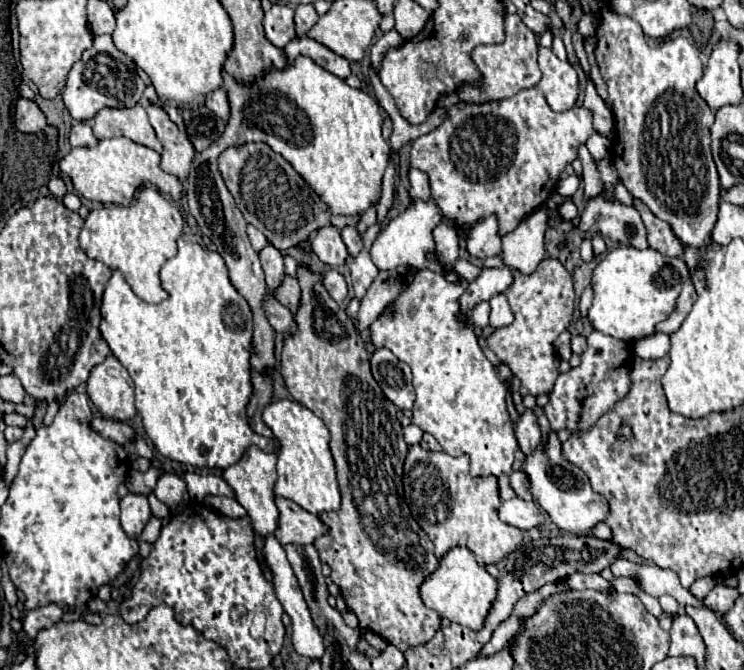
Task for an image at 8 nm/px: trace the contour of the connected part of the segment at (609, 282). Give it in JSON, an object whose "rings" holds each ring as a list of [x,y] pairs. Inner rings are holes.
{"rings":[[[619,246],[593,270],[593,304],[587,318],[595,330],[631,342],[639,336],[651,334],[655,324],[663,322],[675,310],[675,300],[687,278],[687,266],[681,258],[663,256],[653,248],[637,250],[633,246]]]}

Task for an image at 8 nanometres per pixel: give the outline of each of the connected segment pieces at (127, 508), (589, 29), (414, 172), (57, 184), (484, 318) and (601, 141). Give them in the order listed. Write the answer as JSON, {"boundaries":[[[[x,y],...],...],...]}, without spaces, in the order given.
{"boundaries":[[[[127,494],[121,500],[121,526],[129,538],[139,538],[151,518],[151,508],[145,494]]],[[[584,13],[578,22],[577,29],[583,37],[595,35],[596,24],[593,15]]],[[[417,168],[409,170],[409,194],[411,200],[429,200],[431,198],[431,188],[425,172],[419,172]]],[[[51,178],[49,180],[49,184],[47,184],[47,188],[49,188],[49,192],[51,192],[51,196],[55,196],[57,200],[63,200],[63,196],[65,196],[65,182],[61,180],[61,178]]],[[[479,302],[473,312],[471,312],[471,322],[477,328],[485,328],[489,326],[489,302]]],[[[593,132],[593,134],[589,136],[589,140],[587,140],[587,148],[589,148],[590,154],[596,160],[609,156],[611,147],[611,142],[607,140],[607,138],[599,136],[597,132]]]]}

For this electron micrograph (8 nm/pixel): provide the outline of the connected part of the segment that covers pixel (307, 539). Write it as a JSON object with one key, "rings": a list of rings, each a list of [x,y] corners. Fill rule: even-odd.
{"rings":[[[275,496],[275,504],[279,508],[279,522],[275,528],[275,538],[285,544],[313,544],[313,540],[327,532],[327,526],[315,514],[309,514],[295,502]]]}

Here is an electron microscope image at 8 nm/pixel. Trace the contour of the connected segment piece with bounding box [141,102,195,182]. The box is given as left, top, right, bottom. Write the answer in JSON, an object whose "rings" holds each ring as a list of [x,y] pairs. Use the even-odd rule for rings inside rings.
{"rings":[[[141,102],[141,104],[145,106],[149,114],[149,122],[155,128],[159,142],[163,144],[161,168],[183,182],[189,174],[195,156],[193,144],[187,140],[187,136],[179,132],[179,128],[175,128],[175,124],[169,120],[167,112],[161,106],[153,106],[149,102]]]}

